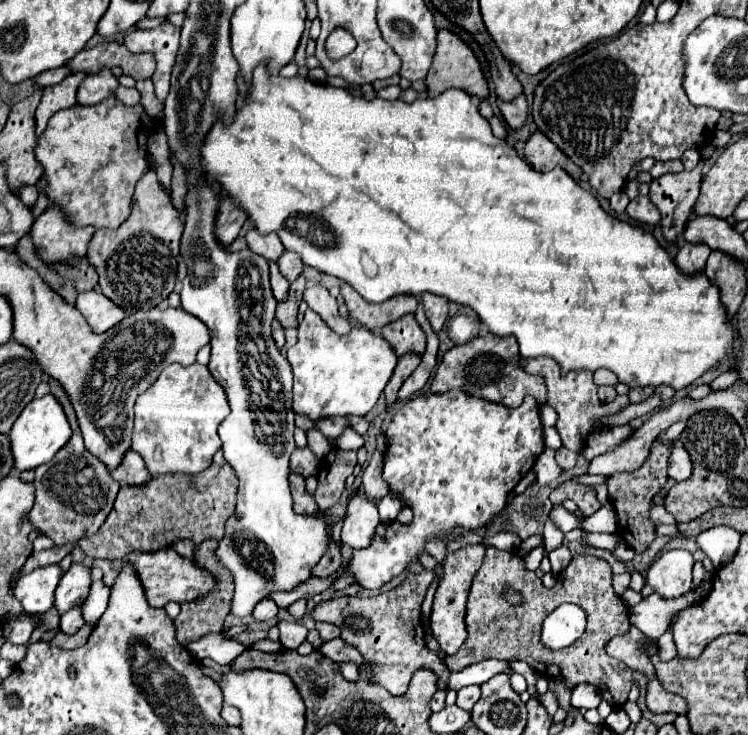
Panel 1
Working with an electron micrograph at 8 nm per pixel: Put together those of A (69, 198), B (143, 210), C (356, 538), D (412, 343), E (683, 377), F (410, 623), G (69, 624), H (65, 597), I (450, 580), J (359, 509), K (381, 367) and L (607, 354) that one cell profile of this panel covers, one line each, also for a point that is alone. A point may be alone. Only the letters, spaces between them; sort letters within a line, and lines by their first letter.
A
B
C J
D
E L
F
G
H
I
K

